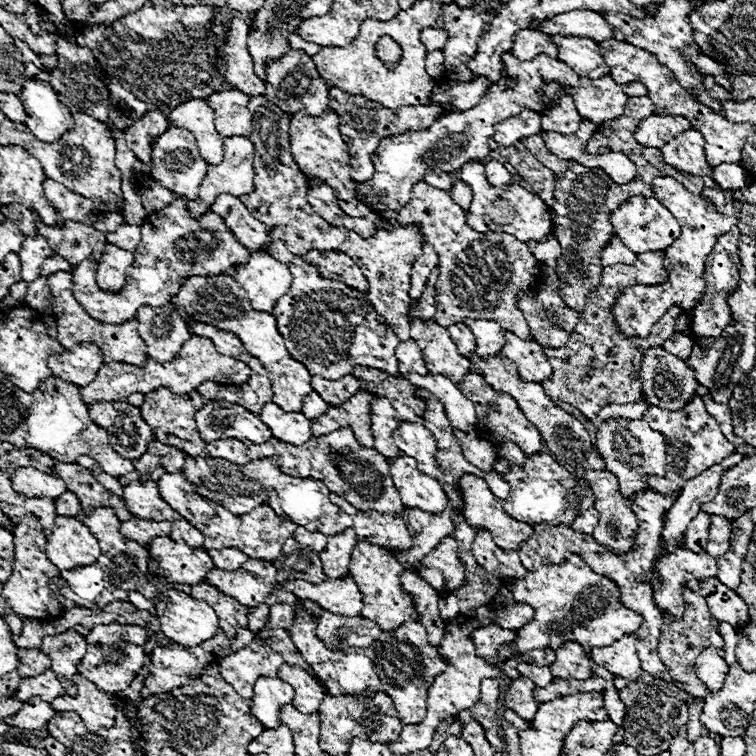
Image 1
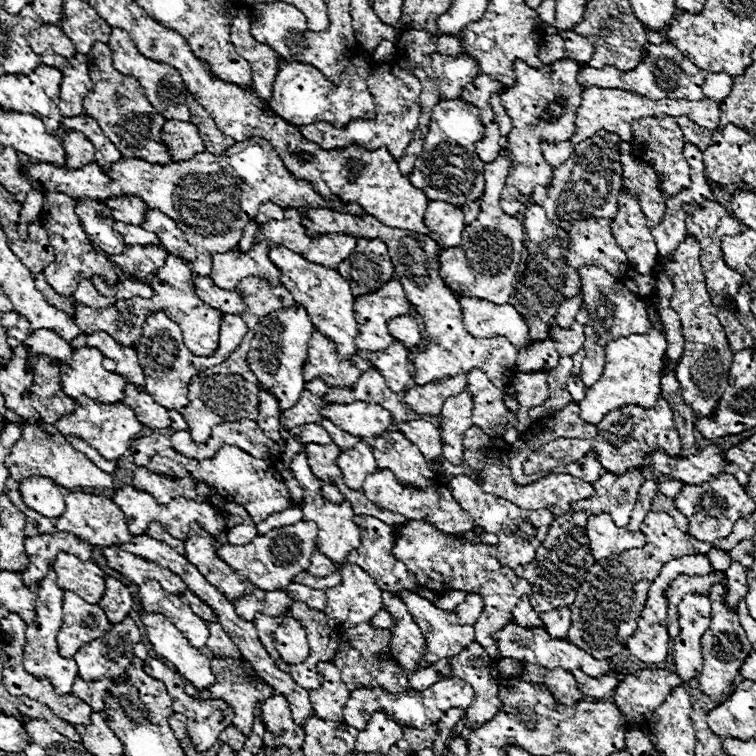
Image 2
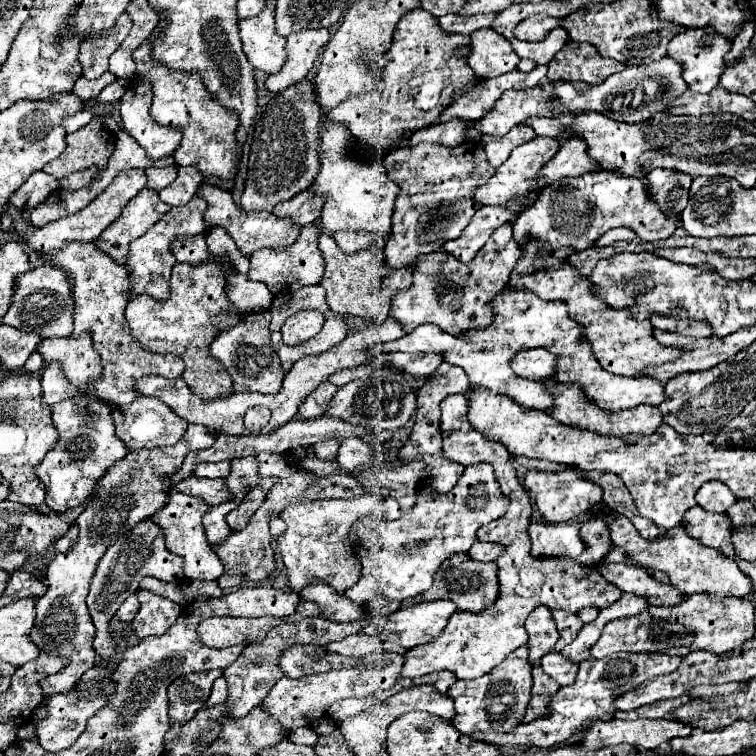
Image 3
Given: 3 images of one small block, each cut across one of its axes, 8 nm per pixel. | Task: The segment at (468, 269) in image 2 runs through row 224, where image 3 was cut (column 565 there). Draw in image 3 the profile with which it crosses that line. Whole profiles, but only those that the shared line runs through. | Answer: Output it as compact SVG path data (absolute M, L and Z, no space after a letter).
M530 470L524 478L524 486L530 490L540 514L548 522L570 522L580 512L592 510L596 504L602 502L602 492L600 486L590 482L588 478L578 478L568 472L540 472L540 470Z

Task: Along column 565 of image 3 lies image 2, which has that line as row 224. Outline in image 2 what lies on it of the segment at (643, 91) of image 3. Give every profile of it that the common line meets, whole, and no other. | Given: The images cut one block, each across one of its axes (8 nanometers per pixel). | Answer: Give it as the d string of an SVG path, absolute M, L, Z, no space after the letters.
M78 198L74 202L76 202L76 214L90 242L102 248L106 254L120 254L126 244L122 236L112 228L114 226L112 210L108 210L106 204L92 198Z

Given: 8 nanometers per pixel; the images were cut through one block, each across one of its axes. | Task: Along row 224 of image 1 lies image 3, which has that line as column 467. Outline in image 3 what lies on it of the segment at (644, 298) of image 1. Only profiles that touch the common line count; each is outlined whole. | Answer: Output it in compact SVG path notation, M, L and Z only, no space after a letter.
M528 646L516 648L516 652L510 652L502 664L492 668L492 672L484 674L476 680L456 680L454 686L448 690L450 698L456 706L454 726L462 734L478 732L480 726L490 726L488 730L494 732L510 732L514 730L526 712L526 706L530 702L530 688L532 688L532 664L528 664Z

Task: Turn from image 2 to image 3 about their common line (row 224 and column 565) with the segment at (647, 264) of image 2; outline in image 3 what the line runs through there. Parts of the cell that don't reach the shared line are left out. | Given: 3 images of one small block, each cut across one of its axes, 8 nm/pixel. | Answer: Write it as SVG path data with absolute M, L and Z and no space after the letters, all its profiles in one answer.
M556 610L554 612L554 620L556 620L558 632L560 632L560 640L556 642L556 652L560 652L564 646L568 646L576 638L578 630L584 624L578 618L578 614L570 614L570 612L564 612L564 610Z

